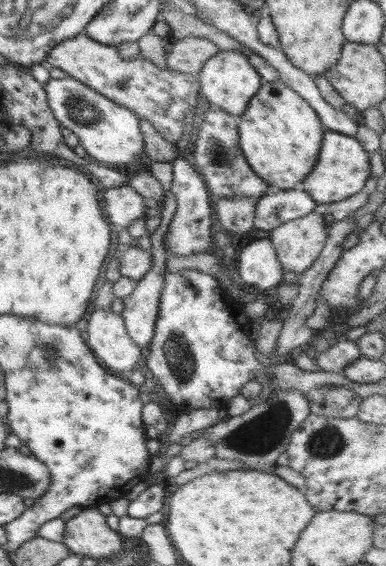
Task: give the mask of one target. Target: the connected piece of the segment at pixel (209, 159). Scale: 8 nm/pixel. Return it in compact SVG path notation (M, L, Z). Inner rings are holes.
M211 109L205 111L202 117L203 122L199 124L191 161L211 196L213 198L259 198L272 191L273 189L269 188L269 185L253 172L239 146L238 119L223 110L213 111Z

